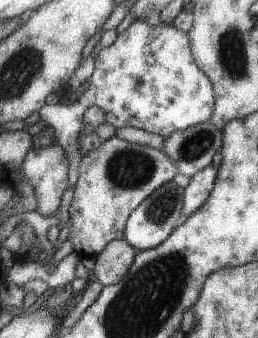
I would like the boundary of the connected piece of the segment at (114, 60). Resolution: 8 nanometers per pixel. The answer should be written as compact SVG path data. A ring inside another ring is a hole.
M133 21L127 28L127 30L125 30L125 32L117 35L116 40L113 42L113 44L108 47L102 48L94 59L94 71L90 78L87 80L87 85L85 87L86 91L80 98L76 100L74 105L72 103L69 103L66 106L65 104L62 105L61 102L57 103L56 105L45 104L37 112L37 118L45 120L48 126L52 126L55 129L57 142L59 142L59 144L63 147L64 153L67 155L70 168L70 171L68 172L70 187L75 186L75 184L77 183L77 176L79 176L79 165L86 155L85 151L74 149L74 135L77 131L77 124L80 122L80 113L86 111L89 107L101 107L106 114L106 122L111 126L114 126L115 129L123 126L134 126L135 128L142 128L147 132L154 132L159 136L163 136L164 139L166 139L168 136L171 136L171 133L189 128L191 125L196 125L197 123L206 123L212 117L214 111L214 102L216 101L212 80L207 76L206 72L203 72L202 68L199 68L199 65L195 62L194 56L191 52L189 35L187 33L184 33L183 31L178 30L173 24L168 25L161 23L159 24L159 26L151 26L145 21Z

